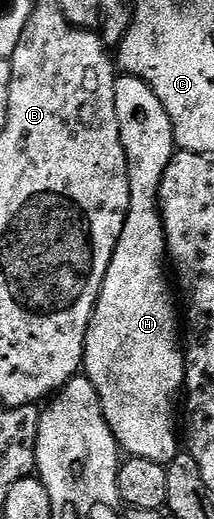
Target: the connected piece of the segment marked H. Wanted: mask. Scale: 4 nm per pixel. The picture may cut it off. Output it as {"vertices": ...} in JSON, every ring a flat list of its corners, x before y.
{"vertices":[[118,74,115,111,119,113,121,140,127,157,131,205,89,322,89,332,85,338,83,371,95,385,105,420,111,433,117,438,118,448,126,456,134,459,146,459,168,465,179,453,178,411,179,396,185,386,185,353,183,339,179,334,179,307,178,304,177,307,173,304,173,295,169,292,168,281,165,280,167,248,165,224,161,222,159,200,163,173,167,173,167,165,171,165,178,146,171,117,167,117,163,101,155,97,147,81,134,75]]}

